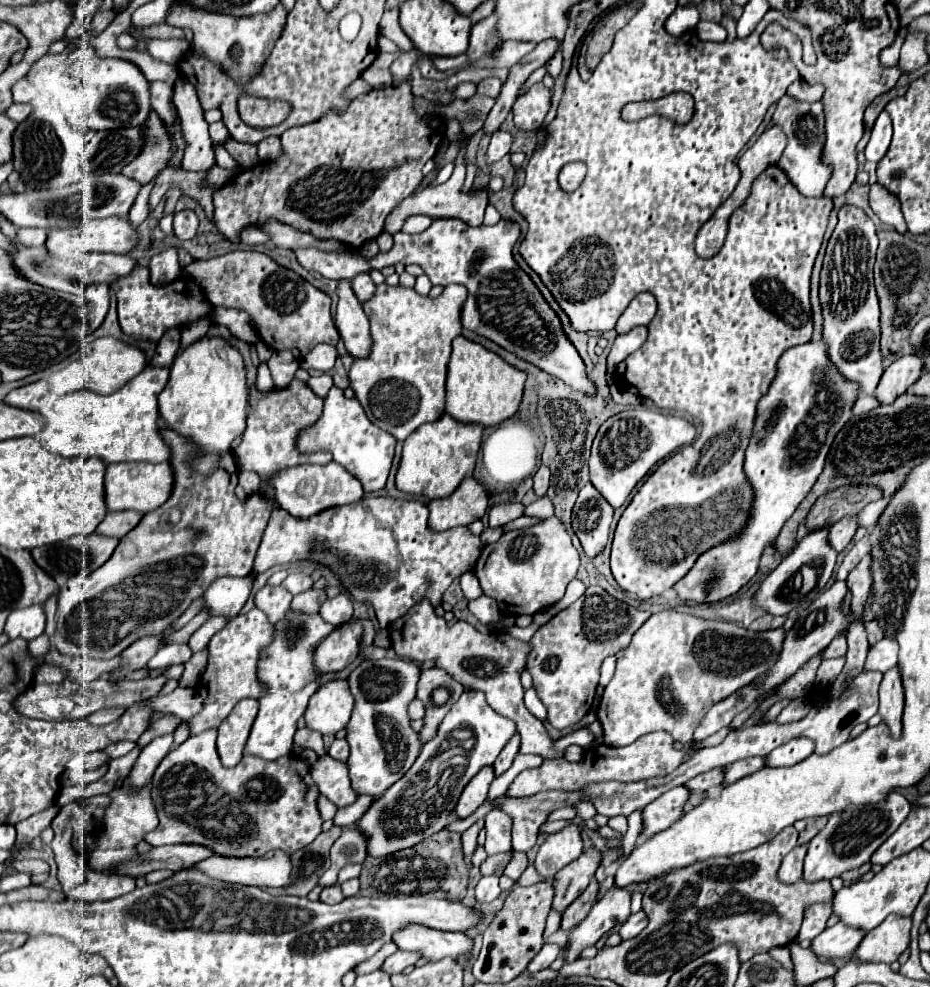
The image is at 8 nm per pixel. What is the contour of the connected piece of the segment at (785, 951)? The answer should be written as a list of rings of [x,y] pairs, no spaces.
[[[789,945],[785,947],[777,947],[777,949],[771,949],[769,951],[771,955],[773,955],[773,959],[777,959],[777,961],[781,961],[781,963],[785,963],[789,969],[793,969],[793,963],[791,963]]]

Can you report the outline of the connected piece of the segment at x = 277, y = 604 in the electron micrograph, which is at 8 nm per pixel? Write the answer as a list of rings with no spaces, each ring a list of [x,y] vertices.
[[[265,585],[261,591],[257,591],[255,605],[257,605],[257,609],[261,609],[269,615],[271,623],[277,623],[277,619],[281,619],[281,615],[285,615],[285,611],[289,609],[291,599],[293,599],[293,595],[283,585],[277,585],[277,587]]]

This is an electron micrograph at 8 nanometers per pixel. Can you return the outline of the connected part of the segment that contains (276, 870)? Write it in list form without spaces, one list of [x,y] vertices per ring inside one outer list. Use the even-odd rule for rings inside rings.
[[[269,851],[263,857],[243,857],[243,859],[223,859],[221,855],[211,855],[197,865],[205,875],[225,881],[255,887],[287,887],[291,885],[291,861],[285,851]]]

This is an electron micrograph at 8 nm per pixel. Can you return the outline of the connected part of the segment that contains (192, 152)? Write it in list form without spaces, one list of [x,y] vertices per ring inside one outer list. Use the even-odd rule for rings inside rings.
[[[185,79],[175,83],[175,107],[181,121],[181,135],[185,141],[183,169],[187,171],[207,171],[215,165],[215,153],[211,147],[211,137],[207,123],[203,119],[203,109],[197,103],[197,95]]]

